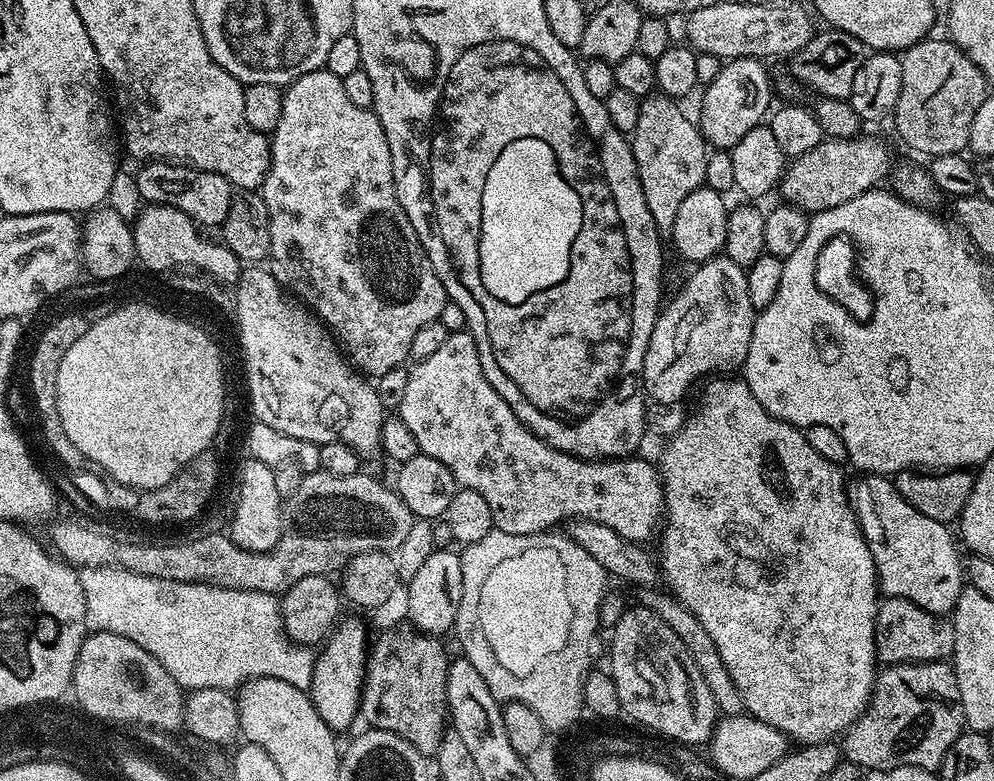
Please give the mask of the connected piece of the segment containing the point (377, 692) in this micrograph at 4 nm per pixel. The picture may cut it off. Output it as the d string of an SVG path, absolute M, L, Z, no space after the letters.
M403 623L386 629L376 645L371 645L359 715L368 728L398 734L423 756L432 758L444 740L448 720L446 674L450 655L437 637L412 627L411 623Z

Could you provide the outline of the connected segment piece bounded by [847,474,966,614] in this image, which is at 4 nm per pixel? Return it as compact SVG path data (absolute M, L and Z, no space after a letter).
M860 474L855 478L853 484L851 481L847 485L848 501L870 546L881 593L885 597L906 598L914 602L914 606L933 614L951 613L958 594L966 586L966 568L956 549L953 529L914 510L914 506L898 494L889 477Z

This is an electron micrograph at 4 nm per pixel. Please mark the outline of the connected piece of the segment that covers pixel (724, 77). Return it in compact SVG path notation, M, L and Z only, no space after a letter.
M751 56L727 61L721 67L718 78L714 78L714 82L703 89L698 127L713 149L730 150L738 142L742 142L743 136L750 130L761 127L762 121L769 115L773 107L772 80L768 77L764 64L763 59Z

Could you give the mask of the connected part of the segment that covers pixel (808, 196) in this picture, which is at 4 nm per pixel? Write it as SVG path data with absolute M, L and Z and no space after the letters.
M864 135L825 138L814 150L806 150L806 154L795 157L780 177L778 192L784 195L781 197L792 207L815 214L873 191L879 185L876 183L884 175L885 179L893 167L892 152L878 137Z

